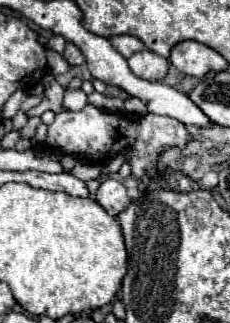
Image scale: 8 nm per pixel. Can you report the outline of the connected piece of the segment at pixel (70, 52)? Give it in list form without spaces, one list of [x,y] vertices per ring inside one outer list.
[[[66,43],[66,49],[62,53],[62,57],[68,61],[68,65],[82,65],[84,63],[84,55],[80,53],[80,49],[72,43]]]

